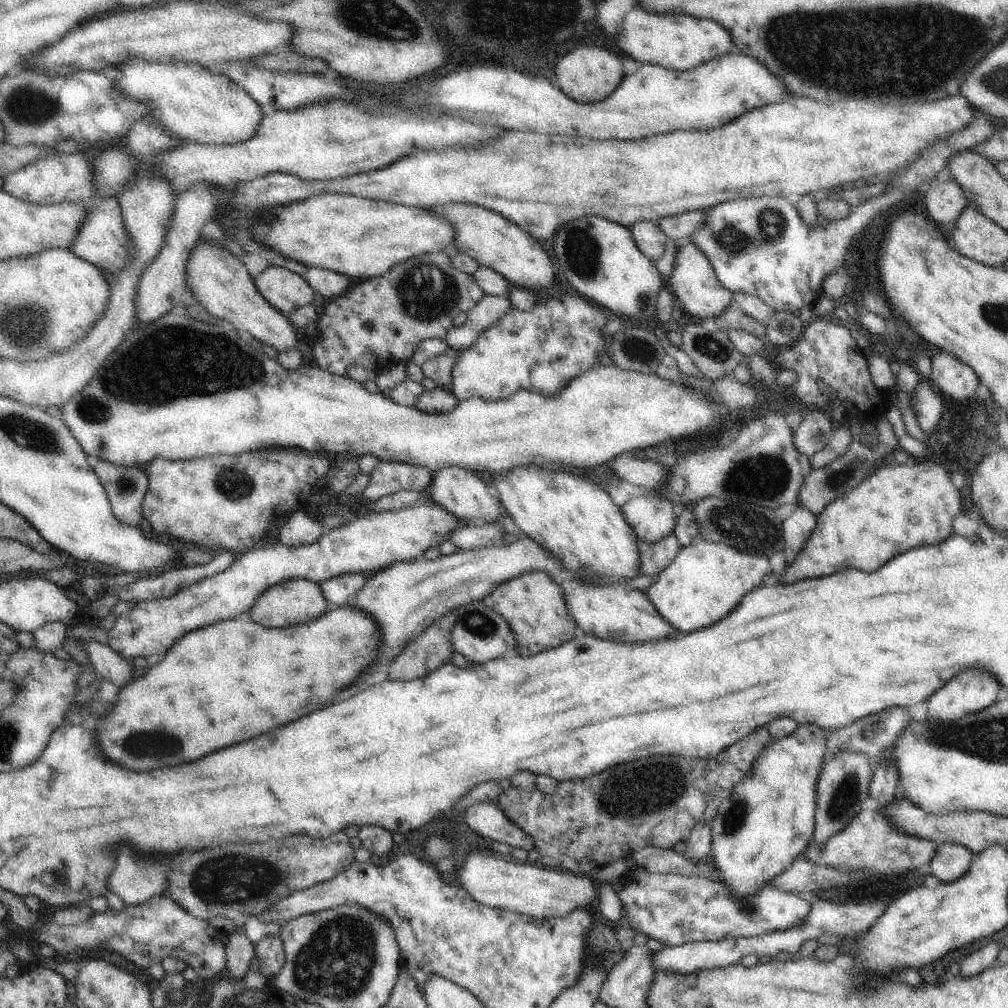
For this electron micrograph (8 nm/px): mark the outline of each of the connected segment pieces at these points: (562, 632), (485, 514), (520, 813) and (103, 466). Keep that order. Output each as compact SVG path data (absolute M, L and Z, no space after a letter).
M536 569L523 572L499 584L481 601L508 621L517 640L516 654L520 652L522 656L532 656L542 650L566 644L579 633L577 622L568 612L562 586L554 582L546 571Z
M442 467L442 470L433 473L431 483L427 491L427 497L436 504L456 515L462 522L468 524L484 524L492 521L502 521L505 509L499 506L498 500L488 493L488 486L478 477L474 471L456 467Z
M758 728L712 759L654 756L614 766L588 780L559 782L557 792L552 795L544 794L538 788L525 791L512 787L499 796L498 806L533 838L541 866L592 876L603 866L631 857L648 847L674 849L680 840L688 840L697 822L712 822L720 803L751 771L762 748L770 742L772 738L768 730Z
M104 459L94 461L92 467L103 484L113 515L124 525L140 529L144 517L143 502L149 487L149 480L144 470L141 470L138 466L115 465Z

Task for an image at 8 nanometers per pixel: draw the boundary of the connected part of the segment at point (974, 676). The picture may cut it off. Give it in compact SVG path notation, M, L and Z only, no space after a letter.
M968 670L927 700L927 720L951 723L982 712L996 701L998 690L998 682L988 672Z

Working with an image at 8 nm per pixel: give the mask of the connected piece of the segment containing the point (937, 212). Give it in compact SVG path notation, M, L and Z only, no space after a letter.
M934 179L929 187L925 187L924 194L929 216L942 228L956 222L969 204L963 188L954 179L945 182Z

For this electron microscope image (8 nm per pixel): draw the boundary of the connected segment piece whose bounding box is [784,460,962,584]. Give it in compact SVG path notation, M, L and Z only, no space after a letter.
M919 460L920 464L908 466L900 463L898 466L884 466L872 476L868 475L858 488L843 494L833 500L830 506L824 510L824 514L818 518L818 526L808 540L808 546L804 548L802 556L794 562L794 566L786 568L786 582L798 582L806 578L820 578L830 576L834 572L840 572L844 568L858 568L864 572L874 572L882 568L886 562L896 558L898 554L904 554L918 546L936 546L950 538L952 534L952 522L962 512L962 494L952 484L952 474L948 468L934 460Z

